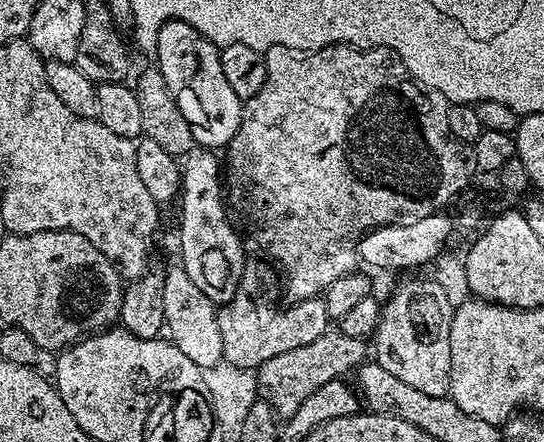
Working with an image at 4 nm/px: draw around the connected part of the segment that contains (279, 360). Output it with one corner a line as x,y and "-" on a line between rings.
330,329
325,334
315,337
315,341
309,342
308,345
299,345
299,349
279,353
279,357
271,357
271,361
256,368
257,394
267,405
271,405
271,409
277,416
287,421
293,416
295,409
299,409
299,405
303,405
303,401
307,401
307,397
311,397
311,393
315,393
315,389
319,389
319,385
327,385
327,381
348,376
348,371
349,374
356,372
357,368
366,362
365,347
367,351
366,340
359,337
347,337
347,333
343,333
339,329

